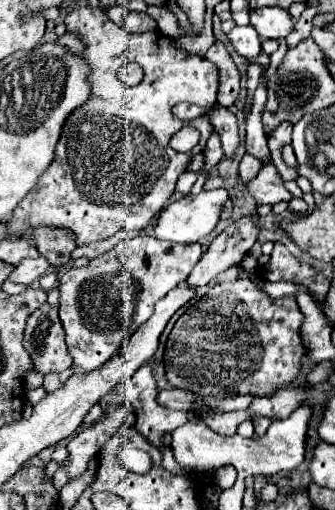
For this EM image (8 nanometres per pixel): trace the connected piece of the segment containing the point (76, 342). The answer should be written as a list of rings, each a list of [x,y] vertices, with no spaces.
[[[136,236],[132,240],[124,240],[116,244],[110,252],[90,260],[84,268],[70,268],[66,274],[62,274],[58,280],[60,290],[60,322],[66,330],[66,346],[68,354],[72,358],[72,368],[76,374],[88,374],[100,366],[104,366],[120,348],[122,340],[130,334],[134,334],[136,328],[140,328],[154,310],[156,300],[164,298],[172,288],[184,282],[196,262],[202,256],[202,244],[180,244],[180,242],[160,242],[152,236]]]

